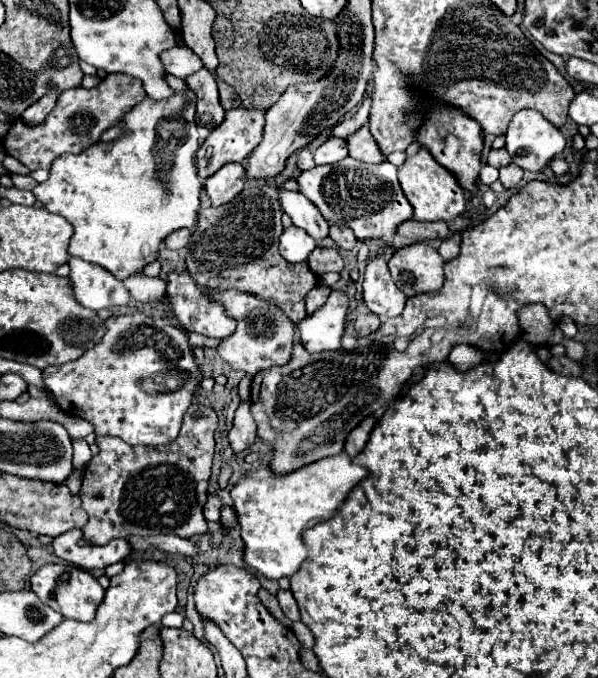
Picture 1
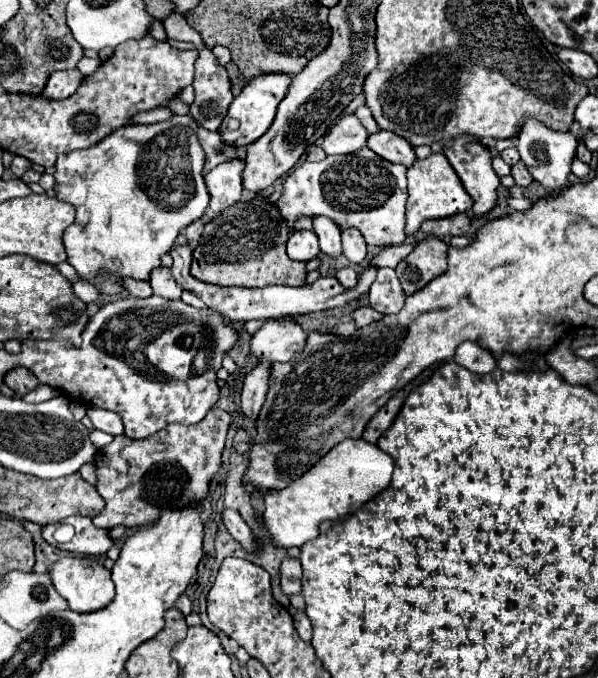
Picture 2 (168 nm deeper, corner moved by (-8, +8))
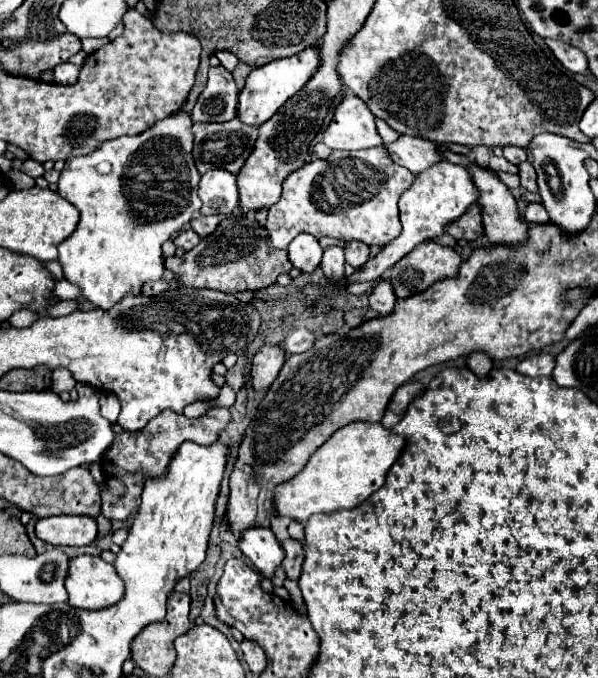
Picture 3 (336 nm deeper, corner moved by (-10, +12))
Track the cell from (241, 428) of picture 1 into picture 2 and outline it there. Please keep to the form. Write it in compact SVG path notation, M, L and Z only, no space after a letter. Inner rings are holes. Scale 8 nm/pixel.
M259 362L247 376L243 382L243 394L241 394L241 408L243 414L251 420L257 418L263 402L265 402L265 394L267 394L267 382L269 382L269 374L271 374L271 362Z

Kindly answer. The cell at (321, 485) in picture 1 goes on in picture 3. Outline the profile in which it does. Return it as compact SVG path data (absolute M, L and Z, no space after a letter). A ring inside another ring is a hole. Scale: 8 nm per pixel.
M353 422L349 426L343 426L313 454L313 458L307 462L307 466L295 478L275 486L273 504L275 504L277 516L289 516L291 520L307 522L309 516L313 516L313 514L327 516L337 510L351 510L351 508L359 506L385 484L385 476L387 476L389 468L393 466L393 462L399 458L403 446L405 446L405 440L401 436L395 436L391 430L385 430L379 422L377 424Z

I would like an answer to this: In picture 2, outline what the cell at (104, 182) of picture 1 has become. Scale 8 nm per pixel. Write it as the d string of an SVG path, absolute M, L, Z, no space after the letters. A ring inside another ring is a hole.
M173 116L173 120L159 124L125 126L101 140L101 144L61 154L55 164L55 194L77 210L73 226L65 230L63 246L67 262L77 270L79 278L97 286L99 292L107 296L125 292L121 278L147 282L151 270L161 266L161 256L173 248L181 230L199 220L209 204L203 166L205 154L201 152L197 124L191 116ZM99 270L103 270L107 278L99 278Z

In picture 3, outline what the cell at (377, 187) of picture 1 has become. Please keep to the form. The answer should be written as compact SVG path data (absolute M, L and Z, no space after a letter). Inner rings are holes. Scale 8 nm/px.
M383 146L355 152L335 150L329 158L313 160L283 180L283 194L269 208L265 224L271 244L287 248L297 234L309 232L315 238L331 236L385 246L401 232L397 202L411 182L413 174L395 164Z

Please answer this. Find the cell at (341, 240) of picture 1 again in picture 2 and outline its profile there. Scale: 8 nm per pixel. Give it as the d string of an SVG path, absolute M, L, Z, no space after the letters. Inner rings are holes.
M347 228L341 234L343 234L343 256L351 264L361 264L365 260L365 256L367 256L365 238L355 228Z

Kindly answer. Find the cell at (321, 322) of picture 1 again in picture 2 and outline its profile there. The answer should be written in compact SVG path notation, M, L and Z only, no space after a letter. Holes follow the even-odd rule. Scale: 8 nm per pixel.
M341 268L341 270L337 272L337 280L339 280L345 288L351 288L351 286L355 284L355 280L357 280L357 272L355 272L353 268Z

